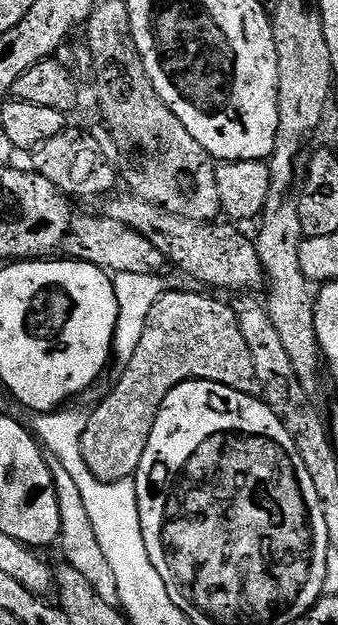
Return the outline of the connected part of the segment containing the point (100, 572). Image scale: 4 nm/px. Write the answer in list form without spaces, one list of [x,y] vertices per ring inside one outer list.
[[[45,454],[46,466],[52,475],[52,483],[56,487],[56,503],[60,507],[60,535],[56,542],[57,548],[62,548],[61,560],[67,565],[76,567],[84,579],[88,579],[92,591],[104,599],[104,603],[117,606],[119,604],[118,588],[116,587],[116,575],[112,575],[112,567],[108,564],[108,558],[100,548],[100,539],[96,535],[96,527],[92,527],[92,518],[84,507],[84,495],[80,495],[80,487],[72,475],[68,475],[64,463],[56,459],[56,455]]]

